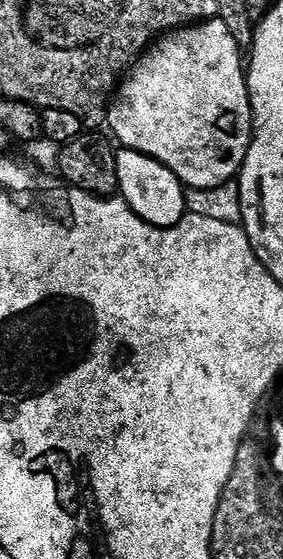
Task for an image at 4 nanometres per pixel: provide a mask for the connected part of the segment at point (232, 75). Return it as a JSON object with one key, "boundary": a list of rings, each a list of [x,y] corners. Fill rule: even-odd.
{"boundary":[[[208,19],[202,23],[192,23],[170,33],[162,34],[162,36],[136,60],[126,76],[122,78],[121,84],[118,86],[117,92],[114,94],[113,100],[107,110],[106,124],[108,126],[111,125],[112,131],[115,132],[116,138],[114,137],[114,140],[116,142],[119,140],[120,142],[118,144],[122,146],[122,148],[132,149],[138,153],[149,155],[155,161],[159,161],[165,167],[169,167],[179,176],[179,180],[183,182],[187,189],[221,187],[221,183],[236,180],[240,169],[243,168],[243,164],[247,158],[247,152],[251,146],[253,118],[251,115],[251,96],[247,93],[245,57],[239,45],[235,42],[233,35],[230,34],[229,29],[225,27],[225,23],[218,19]]]}

